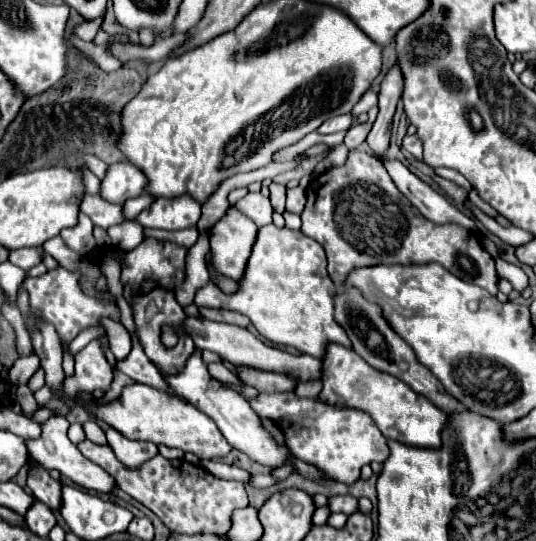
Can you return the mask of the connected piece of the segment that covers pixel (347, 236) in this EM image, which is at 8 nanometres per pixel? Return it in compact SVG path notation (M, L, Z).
M352 150L344 166L312 178L306 188L306 198L302 232L324 246L328 256L328 274L338 288L356 268L438 262L460 280L476 284L496 296L498 272L494 268L494 258L478 240L468 240L470 232L462 226L438 226L420 216L420 212L396 188L384 164L374 160L372 154Z

